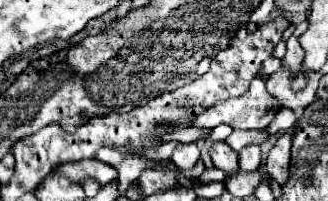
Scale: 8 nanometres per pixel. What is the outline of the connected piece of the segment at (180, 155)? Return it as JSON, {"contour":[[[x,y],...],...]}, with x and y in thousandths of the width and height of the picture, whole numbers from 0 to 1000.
{"contour":[[[570,711],[570,721],[546,721],[534,751],[527,751],[527,811],[540,831],[552,831],[552,851],[576,851],[601,821],[613,761],[607,761],[607,731],[595,711]]]}

